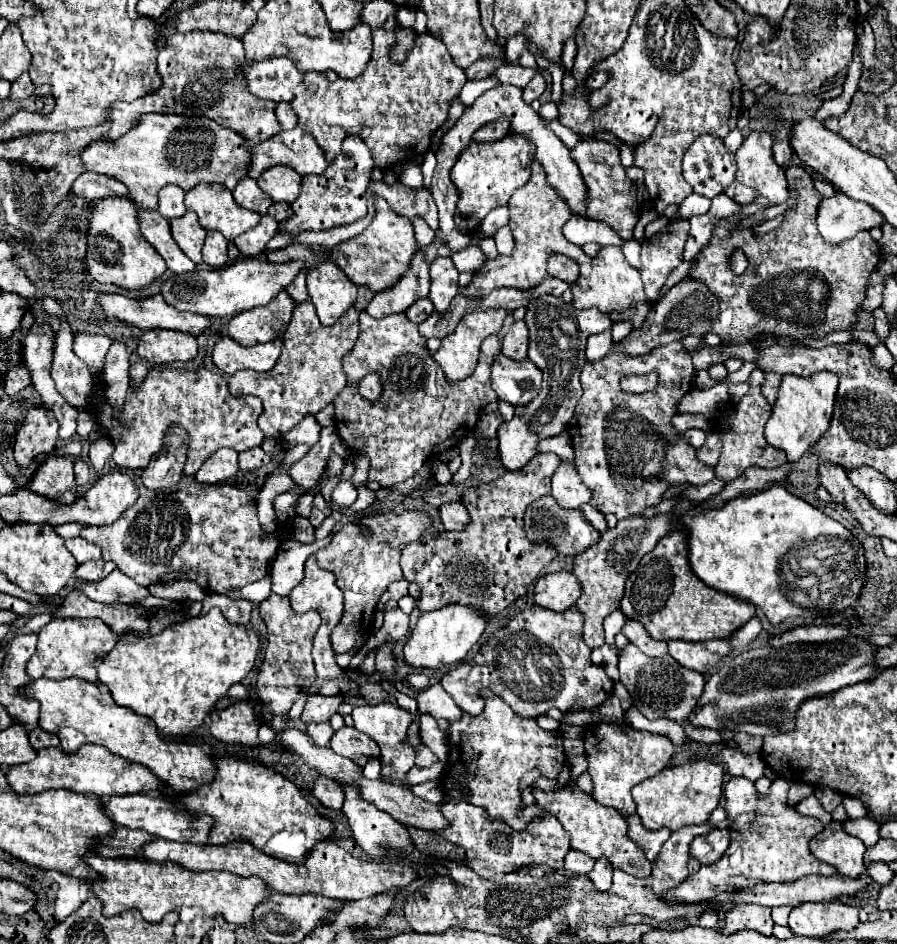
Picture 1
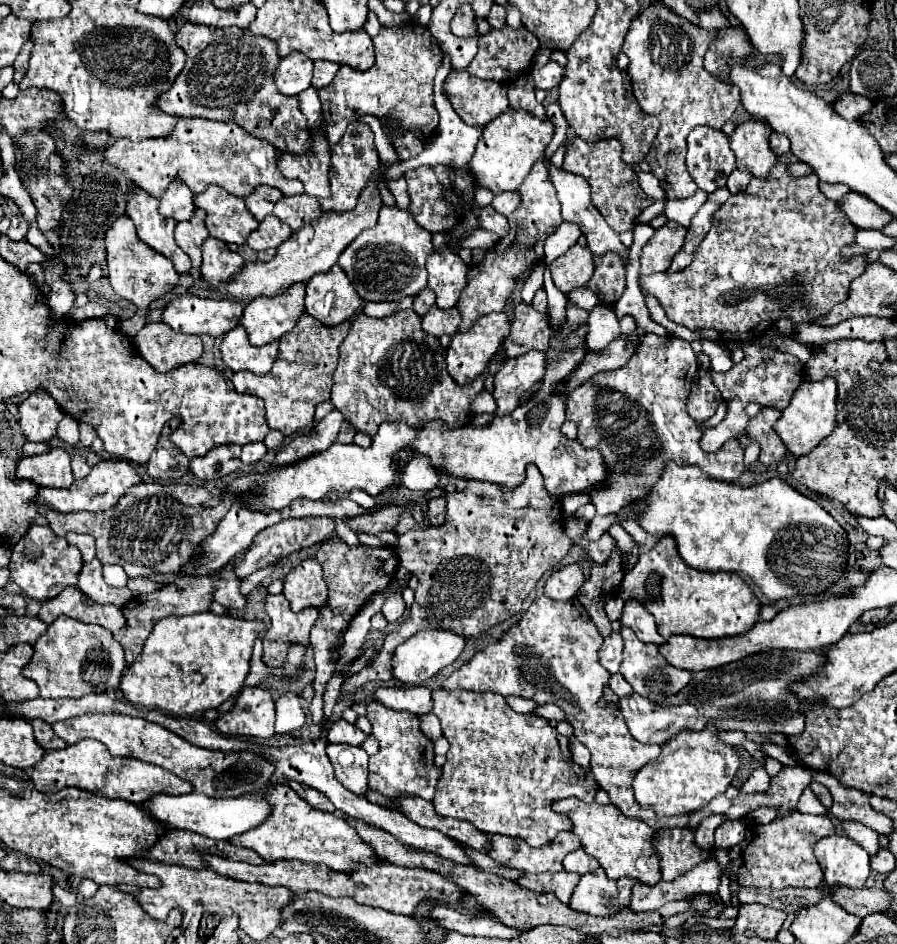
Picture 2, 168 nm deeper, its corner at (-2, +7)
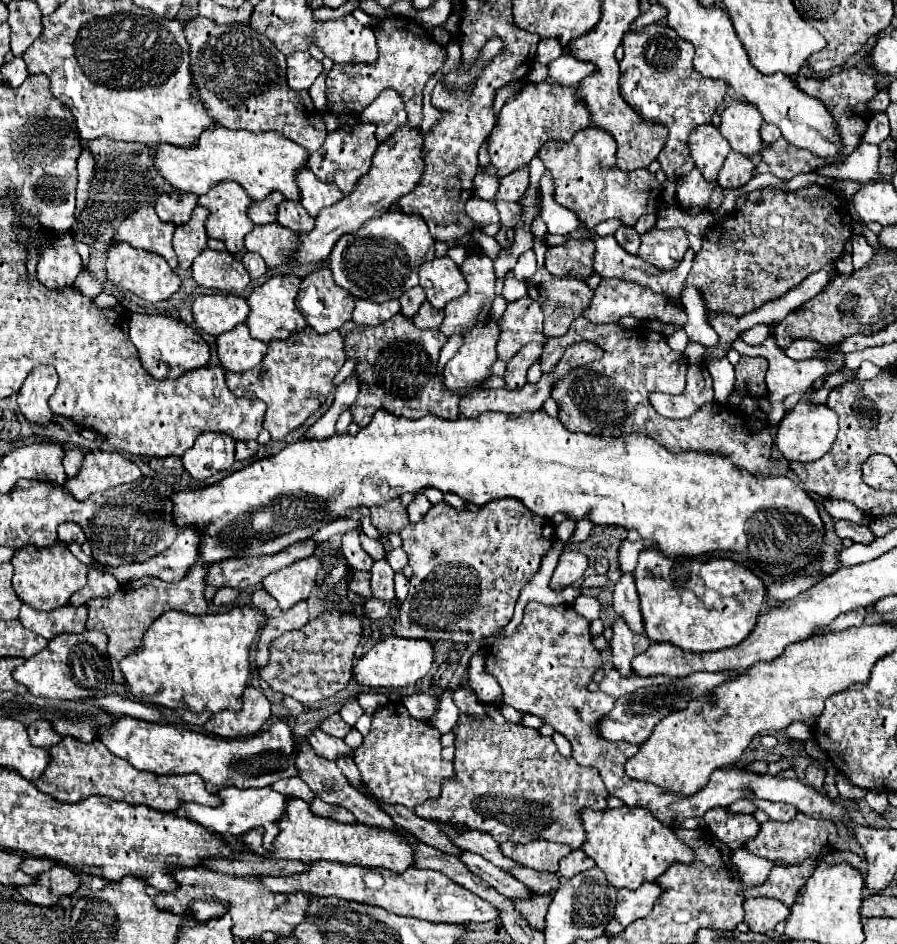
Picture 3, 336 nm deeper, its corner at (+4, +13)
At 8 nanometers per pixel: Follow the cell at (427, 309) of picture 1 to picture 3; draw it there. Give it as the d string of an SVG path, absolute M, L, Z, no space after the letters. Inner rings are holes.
M414 286L414 288L406 290L406 294L400 296L400 314L412 318L424 300L426 300L426 294L424 294L422 286Z

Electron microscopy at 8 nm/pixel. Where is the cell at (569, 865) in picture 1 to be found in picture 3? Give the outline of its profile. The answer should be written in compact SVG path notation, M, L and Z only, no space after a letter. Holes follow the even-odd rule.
M572 850L566 858L560 860L560 874L562 878L572 878L580 872L586 872L590 868L594 868L596 862L592 862L592 858L588 858L582 850Z

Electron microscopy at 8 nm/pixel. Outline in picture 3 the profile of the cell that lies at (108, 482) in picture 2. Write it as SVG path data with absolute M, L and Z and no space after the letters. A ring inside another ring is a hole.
M92 450L86 454L78 476L66 480L66 486L78 500L84 500L94 492L104 492L126 482L136 482L138 478L142 478L140 468L124 454Z

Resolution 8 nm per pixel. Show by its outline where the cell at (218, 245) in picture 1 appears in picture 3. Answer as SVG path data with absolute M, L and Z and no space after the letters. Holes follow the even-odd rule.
M206 248L192 264L194 280L210 290L236 294L250 284L250 276L244 264L228 252L216 252Z

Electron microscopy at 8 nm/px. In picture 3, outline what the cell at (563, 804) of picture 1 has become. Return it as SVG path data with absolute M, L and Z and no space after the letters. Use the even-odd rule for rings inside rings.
M622 806L606 810L604 814L584 810L580 816L584 818L586 828L586 844L582 850L596 862L614 888L636 890L644 882L654 882L672 864L690 864L694 860L694 850L680 842L672 828L656 822L656 818L652 818L652 814L644 808Z

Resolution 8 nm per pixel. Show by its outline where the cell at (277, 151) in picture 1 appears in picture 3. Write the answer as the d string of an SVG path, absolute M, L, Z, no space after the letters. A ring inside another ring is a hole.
M308 168L300 170L300 178L298 178L298 186L302 190L302 206L306 208L306 212L316 218L316 214L326 208L332 206L336 202L340 202L344 198L344 194L340 192L338 186L328 186L324 182L320 182Z

